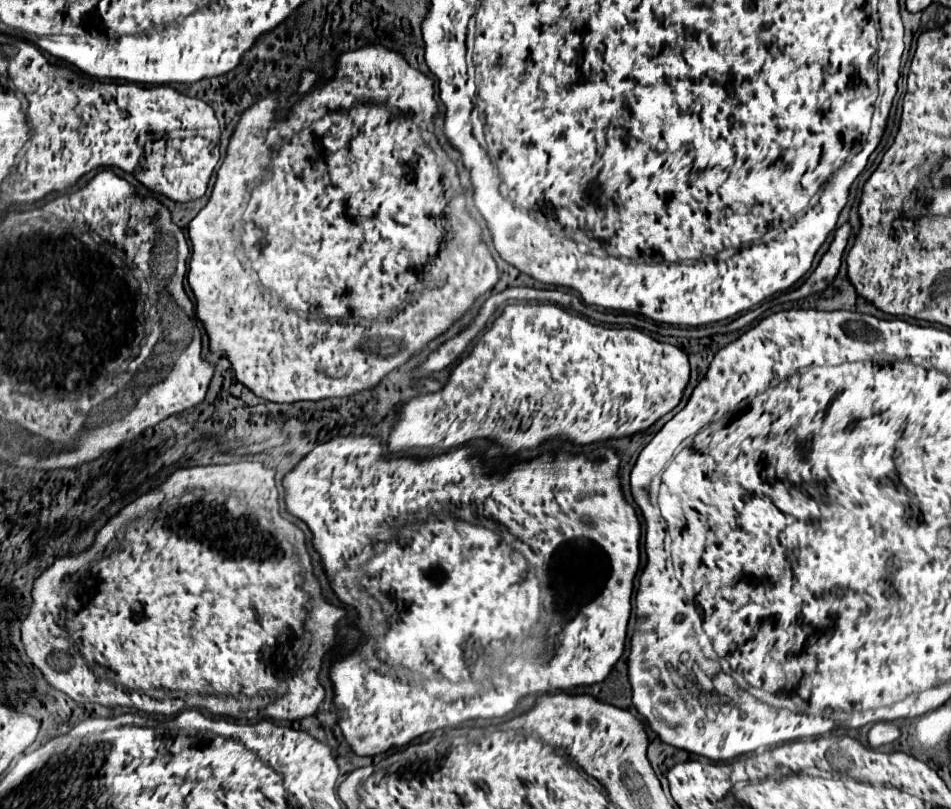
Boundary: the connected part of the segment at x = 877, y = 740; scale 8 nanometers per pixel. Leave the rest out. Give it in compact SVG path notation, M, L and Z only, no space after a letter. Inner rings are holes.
M876 723L868 733L868 743L872 747L880 747L880 745L896 741L900 735L902 731L894 723Z

